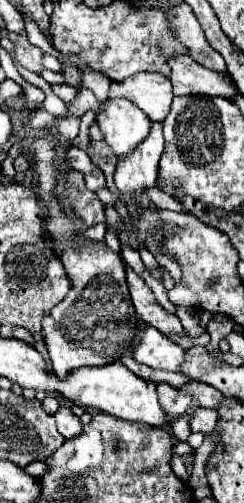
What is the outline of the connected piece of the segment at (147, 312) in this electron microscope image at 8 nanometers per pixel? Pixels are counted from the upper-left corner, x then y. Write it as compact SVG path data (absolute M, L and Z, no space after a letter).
M126 265L126 281L128 281L128 287L130 287L130 297L132 297L132 303L136 307L136 313L146 325L156 327L164 335L168 331L182 333L180 319L176 315L170 315L162 305L156 303L150 287L128 265Z

